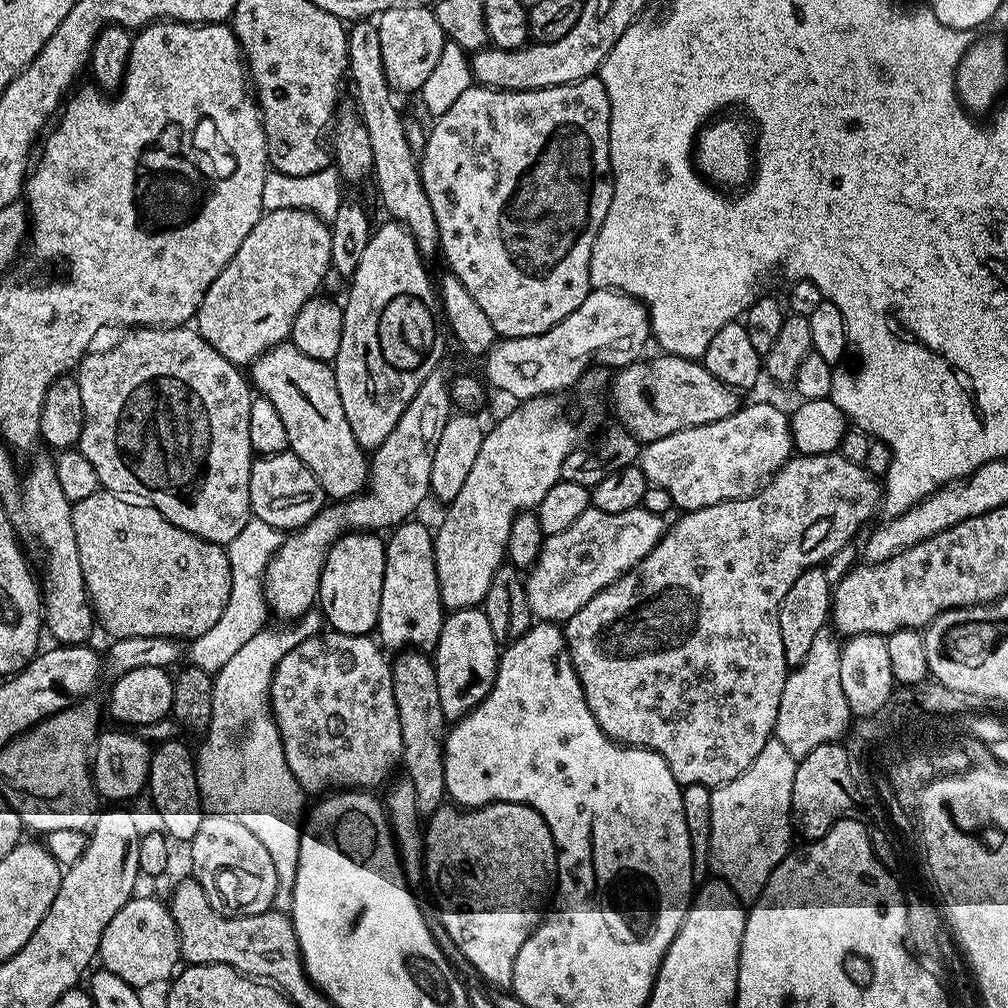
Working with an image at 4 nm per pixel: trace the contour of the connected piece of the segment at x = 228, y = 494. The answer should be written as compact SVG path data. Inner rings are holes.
M136 326L131 329L132 332L125 338L121 344L113 346L109 352L96 352L92 350L85 355L84 359L80 361L78 367L75 369L74 375L78 386L82 390L82 410L84 411L84 429L80 435L80 443L78 451L90 462L90 466L94 466L96 471L96 479L107 491L123 494L128 498L139 498L143 503L151 504L172 523L182 530L186 530L190 534L194 534L203 540L209 540L221 546L227 546L231 540L238 538L238 534L242 530L242 526L246 526L246 522L252 516L252 507L250 506L250 470L252 469L252 462L254 453L252 450L252 443L250 442L250 402L254 395L253 389L250 387L250 380L247 375L244 376L237 365L231 364L226 358L222 358L222 354L218 354L218 350L214 350L214 346L210 346L210 342L206 342L200 337L200 333L192 326Z

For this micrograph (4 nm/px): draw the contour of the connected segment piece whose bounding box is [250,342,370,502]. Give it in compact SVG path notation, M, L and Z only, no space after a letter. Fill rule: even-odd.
M285 342L268 348L258 359L252 361L250 380L259 395L267 396L270 402L274 402L278 418L282 418L282 426L286 426L290 451L302 458L306 466L310 466L314 478L318 478L322 486L325 497L339 502L364 491L368 483L370 460L365 449L360 447L358 438L354 438L350 422L346 422L346 410L342 410L342 398L338 398L336 374L331 363L310 358L302 354L302 350L298 350L295 344Z

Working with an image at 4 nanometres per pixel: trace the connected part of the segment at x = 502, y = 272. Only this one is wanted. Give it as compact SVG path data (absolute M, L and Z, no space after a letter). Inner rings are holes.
M599 75L587 76L573 84L550 86L525 92L511 92L501 88L485 88L468 86L464 94L459 95L454 106L445 113L435 117L436 125L427 129L427 140L423 151L419 153L419 169L421 184L425 188L430 205L434 208L440 231L439 251L448 259L450 272L461 280L466 290L473 295L478 306L486 312L486 317L498 322L498 332L504 338L522 338L537 336L550 326L562 322L566 314L573 312L586 298L590 290L588 271L592 247L596 241L598 230L606 218L606 210L610 210L612 197L612 163L610 162L610 102L606 94L606 86Z

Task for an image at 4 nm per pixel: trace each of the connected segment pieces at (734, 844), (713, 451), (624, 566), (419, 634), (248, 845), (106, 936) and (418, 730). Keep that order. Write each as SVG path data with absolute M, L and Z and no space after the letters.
M770 739L766 746L734 778L725 784L717 784L712 789L710 798L710 868L719 879L724 880L730 890L734 890L740 903L745 906L751 906L764 895L766 882L772 880L772 875L777 866L782 863L793 851L792 836L794 829L792 827L792 791L794 790L794 774L798 760L791 756L790 751L778 739Z
M748 404L737 408L734 414L730 414L726 418L722 418L718 422L710 422L702 426L694 426L693 428L683 428L674 434L666 434L666 438L658 438L654 442L643 445L638 461L641 470L646 474L649 485L666 490L666 494L670 494L673 505L680 510L691 510L693 508L705 508L706 506L714 506L718 502L726 502L727 500L740 500L743 496L753 496L759 492L773 476L779 472L780 468L787 460L791 460L794 455L794 447L792 442L791 426L789 424L790 416L786 411L775 408L772 404Z
M642 506L610 514L588 507L566 530L544 537L544 545L535 564L527 569L524 589L530 598L530 610L540 622L567 622L594 594L613 584L619 576L633 571L650 550L664 537L665 517Z
M416 518L391 529L384 545L384 577L382 578L382 602L378 606L378 622L375 631L385 649L404 650L409 646L435 645L444 625L446 609L440 601L438 570L434 558L434 536Z
M209 811L202 818L202 822L198 822L198 834L194 834L190 848L192 848L191 875L202 886L202 890L206 890L206 898L216 912L222 913L223 916L249 916L262 914L272 908L274 890L278 890L276 860L270 858L270 850L262 846L262 841L242 823L239 816L229 812Z
M139 896L128 900L126 906L110 918L106 930L102 930L98 960L131 988L144 990L147 984L156 984L164 979L167 981L177 971L176 964L181 963L180 939L171 907L152 896Z
M404 650L397 660L391 661L394 682L394 702L398 706L398 722L402 722L402 772L414 782L414 798L418 798L418 814L421 818L432 816L446 804L446 782L444 781L444 738L446 721L442 714L442 698L438 698L438 678L431 655L423 656L420 650Z

